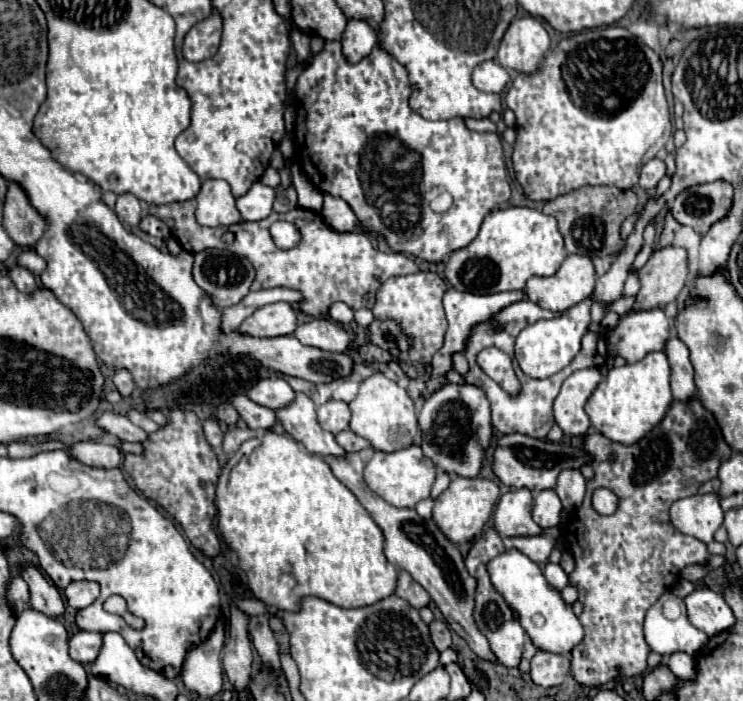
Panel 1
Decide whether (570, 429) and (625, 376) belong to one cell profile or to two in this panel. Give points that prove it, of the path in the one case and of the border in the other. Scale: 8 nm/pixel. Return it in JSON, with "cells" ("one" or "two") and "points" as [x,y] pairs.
{"cells":"two","points":[[591,430],[591,421],[589,415],[585,412],[585,404],[599,385],[599,382],[601,382],[604,374]]}

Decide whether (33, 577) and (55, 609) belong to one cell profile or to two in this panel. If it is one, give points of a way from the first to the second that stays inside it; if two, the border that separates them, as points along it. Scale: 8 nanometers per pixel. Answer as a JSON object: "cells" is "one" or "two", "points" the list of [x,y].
{"cells":"one","points":[[52,604]]}

